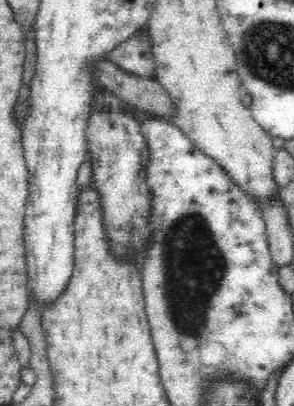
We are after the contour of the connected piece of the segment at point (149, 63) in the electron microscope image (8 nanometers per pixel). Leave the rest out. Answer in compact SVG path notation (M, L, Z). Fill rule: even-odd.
M138 32L107 55L110 62L131 76L156 79L156 62L149 34Z

